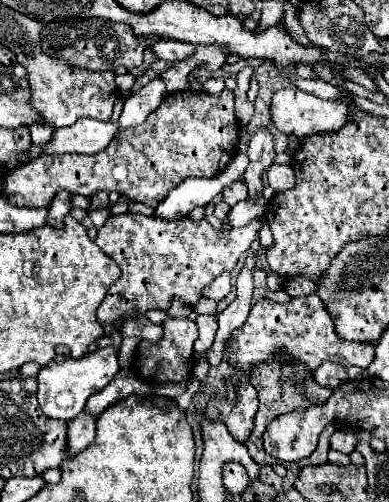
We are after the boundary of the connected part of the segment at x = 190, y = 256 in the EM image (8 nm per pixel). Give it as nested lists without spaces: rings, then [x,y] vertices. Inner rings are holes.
[[[130,212],[110,216],[98,230],[96,244],[120,266],[122,274],[108,288],[106,298],[96,310],[98,322],[112,324],[128,310],[142,314],[148,310],[168,310],[174,298],[188,306],[196,304],[198,298],[202,298],[202,288],[206,288],[224,270],[232,270],[236,266],[240,256],[254,242],[260,226],[260,218],[254,218],[242,228],[214,230],[206,220],[162,220],[158,216],[150,218]]]

